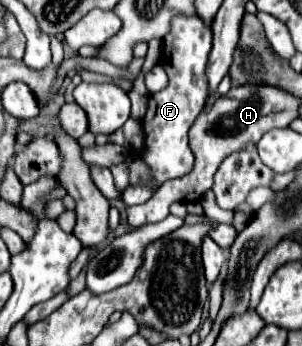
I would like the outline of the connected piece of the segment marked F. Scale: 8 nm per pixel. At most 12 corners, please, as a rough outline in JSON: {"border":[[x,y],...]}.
{"border":[[175,17],[163,39],[169,85],[149,95],[145,151],[155,181],[193,167],[187,131],[209,97],[213,31]]}

